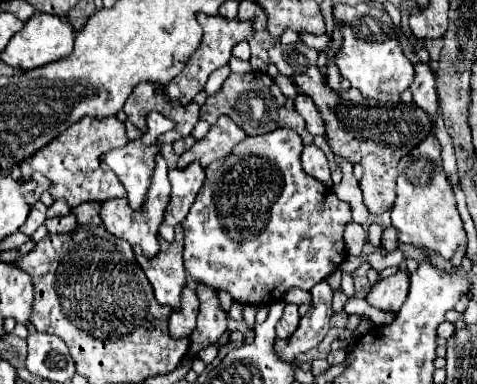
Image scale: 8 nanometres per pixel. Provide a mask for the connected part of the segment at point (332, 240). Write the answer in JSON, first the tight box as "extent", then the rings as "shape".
{"extent":[181,129,351,305],"shape":[[[275,129],[259,137],[247,137],[225,159],[213,161],[205,169],[205,185],[181,223],[185,233],[183,261],[195,283],[209,283],[217,291],[229,291],[239,303],[267,305],[281,301],[289,287],[311,291],[343,263],[347,255],[343,227],[351,221],[349,203],[339,201],[331,189],[301,171],[301,151],[303,141],[293,129]]]}

